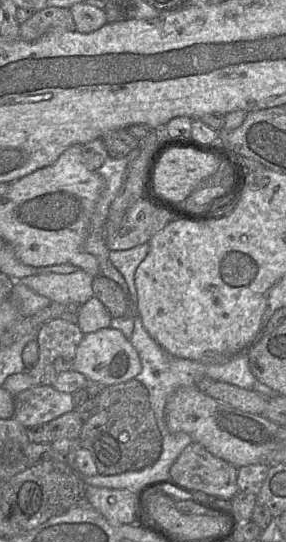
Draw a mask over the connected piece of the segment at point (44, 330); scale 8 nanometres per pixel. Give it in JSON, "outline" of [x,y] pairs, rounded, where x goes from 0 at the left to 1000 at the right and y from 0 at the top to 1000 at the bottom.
{"outline":[[[213,585],[157,594],[129,611],[136,642],[129,670],[94,683],[115,712],[140,710],[157,679],[203,659],[259,664],[262,648],[294,622],[266,596]]]}

